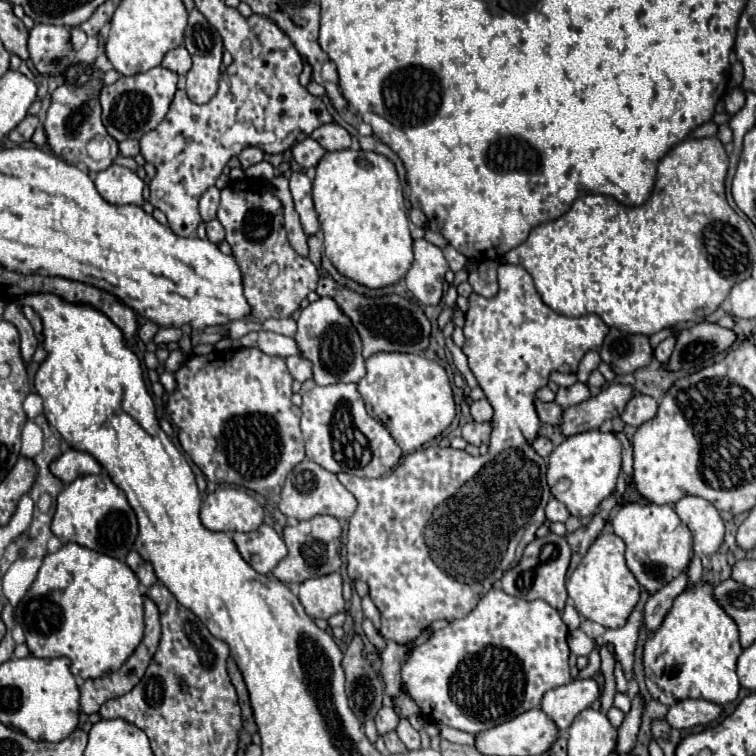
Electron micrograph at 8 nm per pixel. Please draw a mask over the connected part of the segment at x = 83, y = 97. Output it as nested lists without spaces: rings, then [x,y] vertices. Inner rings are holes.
[[[88,70],[90,74],[90,80],[84,84],[84,86],[74,86],[72,82],[64,82],[62,86],[58,86],[52,94],[52,104],[48,108],[48,114],[46,114],[46,134],[48,134],[48,144],[52,146],[54,154],[66,162],[84,162],[90,170],[104,170],[112,164],[112,160],[118,156],[118,142],[112,140],[106,132],[106,128],[102,126],[102,120],[100,120],[100,102],[98,102],[98,92],[100,92],[100,82],[94,78],[92,70]],[[94,136],[106,136],[106,140],[110,142],[112,150],[110,150],[110,156],[106,160],[92,160],[86,152],[86,144],[94,138]]]

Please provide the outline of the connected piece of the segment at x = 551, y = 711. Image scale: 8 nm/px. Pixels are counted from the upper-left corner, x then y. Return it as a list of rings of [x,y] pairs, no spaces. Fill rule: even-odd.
[[[572,680],[566,686],[554,688],[544,694],[540,710],[556,724],[556,728],[562,732],[566,726],[572,724],[578,712],[588,708],[596,698],[600,696],[596,680]]]

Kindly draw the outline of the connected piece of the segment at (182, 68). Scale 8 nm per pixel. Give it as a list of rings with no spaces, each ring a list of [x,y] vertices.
[[[178,46],[178,48],[170,50],[164,56],[162,66],[168,68],[168,70],[172,70],[172,72],[178,72],[180,78],[184,78],[186,72],[190,70],[190,66],[192,66],[192,58],[190,58],[190,54],[188,54],[188,50],[184,46]]]

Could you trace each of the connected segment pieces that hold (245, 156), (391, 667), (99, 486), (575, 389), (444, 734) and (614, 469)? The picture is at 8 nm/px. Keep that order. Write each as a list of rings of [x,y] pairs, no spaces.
[[[248,146],[248,148],[244,148],[242,152],[240,152],[240,162],[242,162],[242,168],[246,170],[246,168],[250,168],[250,166],[254,166],[254,164],[258,164],[258,162],[262,162],[264,160],[264,152],[260,150],[260,148],[254,148],[254,146]]]
[[[386,640],[386,648],[382,652],[382,676],[386,682],[386,694],[390,698],[396,698],[402,692],[402,680],[400,680],[400,668],[408,658],[408,648],[400,646],[392,640]]]
[[[90,474],[76,478],[60,492],[52,518],[52,532],[64,544],[74,542],[84,548],[124,560],[134,546],[138,526],[124,492],[106,474]]]
[[[576,382],[574,386],[568,386],[568,388],[560,388],[556,392],[556,404],[560,404],[562,408],[568,408],[568,406],[574,406],[574,404],[580,404],[584,400],[590,398],[590,390],[586,384],[582,382]]]
[[[440,726],[440,738],[456,742],[456,744],[468,744],[468,746],[474,744],[474,736],[472,734],[456,730],[456,728],[450,728],[450,726]]]
[[[586,430],[568,436],[560,446],[554,448],[548,462],[548,486],[556,500],[560,500],[572,516],[592,516],[598,504],[612,494],[620,474],[620,452],[622,444],[612,432]]]

